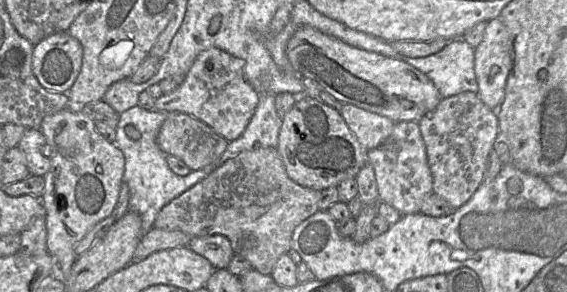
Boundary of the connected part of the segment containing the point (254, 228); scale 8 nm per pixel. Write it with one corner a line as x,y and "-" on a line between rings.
258,147
229,158
202,181
166,204
156,216
153,227
182,231
191,238
223,235
230,241
234,254
247,259
252,269
270,275
278,258
291,249
294,229
319,210
320,198
321,191
302,186
288,176
276,148

